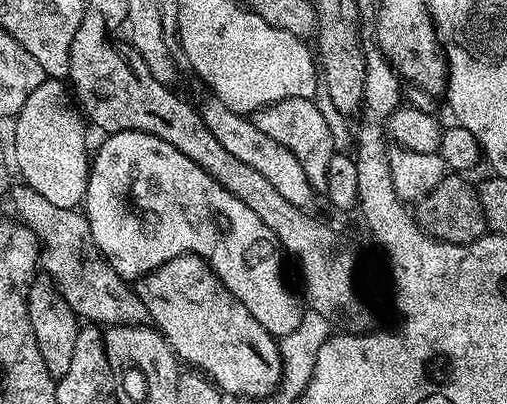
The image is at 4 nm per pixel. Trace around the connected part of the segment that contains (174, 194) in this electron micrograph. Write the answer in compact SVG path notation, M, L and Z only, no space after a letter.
M110 132L104 139L105 141L98 146L97 153L92 153L91 163L87 168L83 213L87 222L90 223L94 246L115 268L115 272L128 282L136 282L142 276L146 276L148 272L154 272L156 268L163 266L166 260L183 254L197 256L200 260L206 260L213 273L223 282L223 286L227 286L227 290L231 290L231 294L235 294L235 298L239 298L239 302L243 302L243 306L247 306L247 310L251 310L251 318L255 318L255 322L259 322L259 326L263 326L263 330L267 330L272 336L278 338L291 334L291 330L295 330L295 326L299 326L303 304L300 299L297 301L289 293L289 288L285 285L280 270L277 269L279 245L275 234L271 234L271 230L267 230L267 226L263 226L263 222L259 222L258 216L248 206L243 206L243 202L239 202L239 198L235 198L235 194L227 194L227 190L223 190L223 186L219 186L219 182L215 182L215 178L211 178L211 174L207 174L207 170L195 166L195 162L191 162L191 158L187 158L187 154L179 154L179 150L175 150L175 146L171 146L171 142L163 142L163 138L155 138L155 134L143 134L142 132Z

